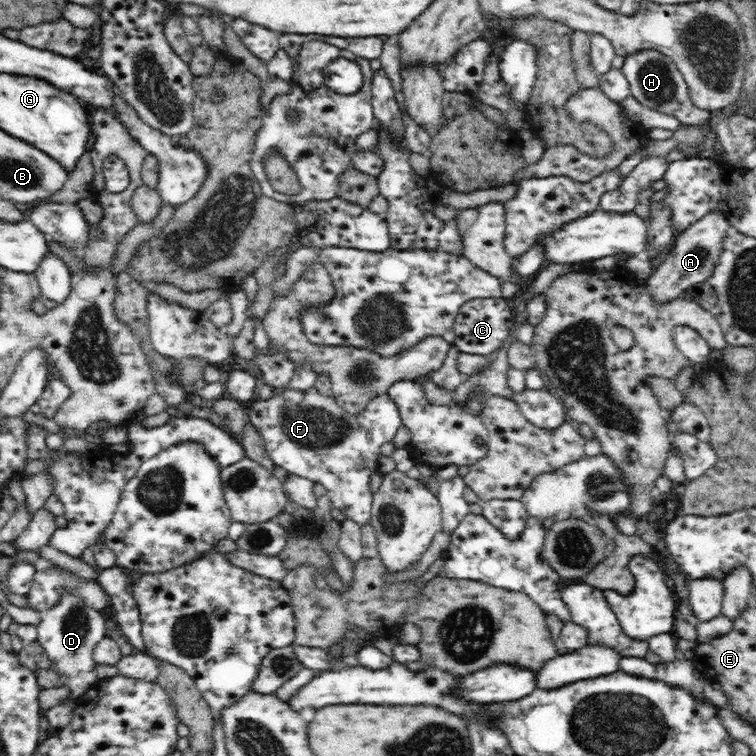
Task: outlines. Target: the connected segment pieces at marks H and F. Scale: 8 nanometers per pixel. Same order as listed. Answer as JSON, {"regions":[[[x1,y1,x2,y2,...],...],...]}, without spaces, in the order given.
{"regions":[[[654,49,638,50,625,56,621,69,628,79,631,95,644,106,677,118,682,125,700,126,711,118,713,112,692,104,687,82,669,56]],[[316,387,307,391,286,388,277,395,263,400,258,399,246,405,249,422,256,427,265,444,270,459,277,466,293,475,298,475,313,483,324,486,334,508,339,508,347,518,361,525,370,522,373,493,370,491,370,476,376,472,381,446,393,440,396,431,403,425,399,408,386,392,375,396,370,404,358,415,345,414,340,410,332,395,318,393]]]}

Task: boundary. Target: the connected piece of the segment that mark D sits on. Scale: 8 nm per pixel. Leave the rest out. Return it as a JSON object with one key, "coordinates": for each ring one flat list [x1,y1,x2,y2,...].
{"coordinates":[[64,594,52,608,40,611,41,620,35,627,37,629,37,641,44,648,46,655,54,662,56,672,64,678,66,686,72,690,70,698,76,700,86,692,86,686,96,680,96,672,90,670,94,666,94,650,96,646,105,637,106,623,100,611,84,605,76,595]]}

